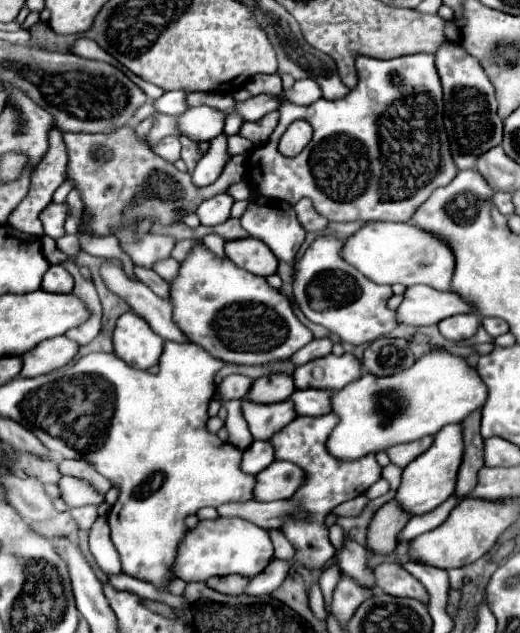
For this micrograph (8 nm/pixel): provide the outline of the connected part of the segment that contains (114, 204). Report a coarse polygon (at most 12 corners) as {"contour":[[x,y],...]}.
{"contour":[[129,125],[65,133],[87,229],[151,215],[175,223],[245,179],[235,155],[213,185],[159,157]]}

